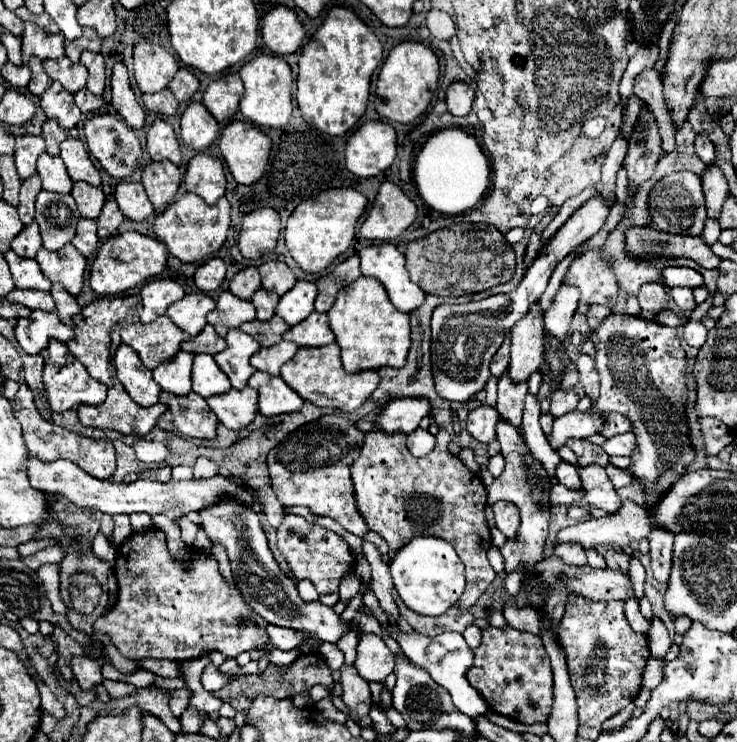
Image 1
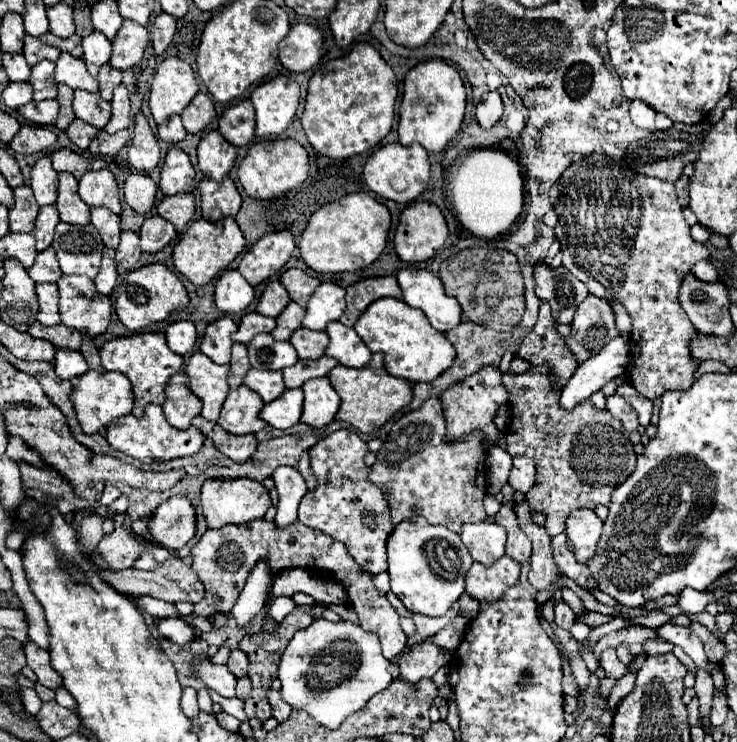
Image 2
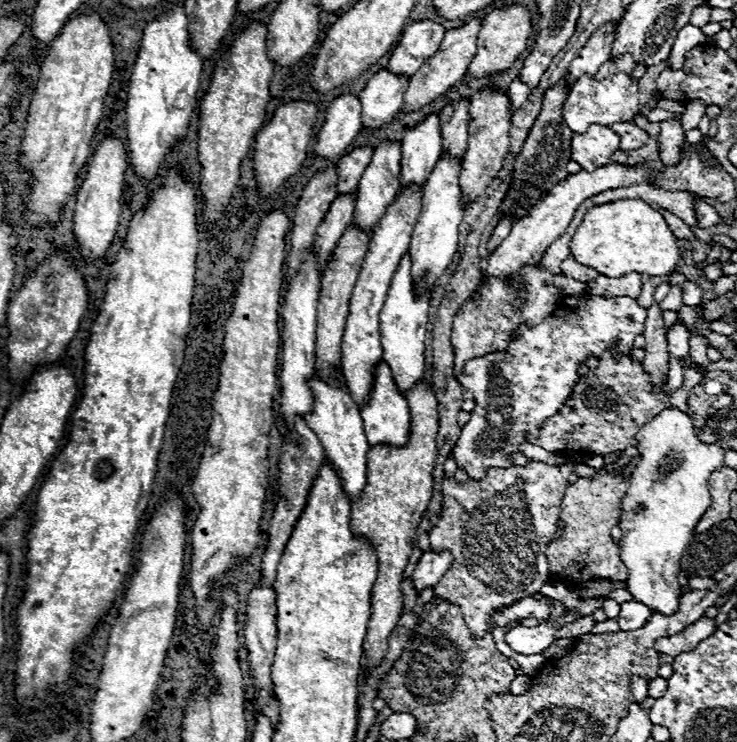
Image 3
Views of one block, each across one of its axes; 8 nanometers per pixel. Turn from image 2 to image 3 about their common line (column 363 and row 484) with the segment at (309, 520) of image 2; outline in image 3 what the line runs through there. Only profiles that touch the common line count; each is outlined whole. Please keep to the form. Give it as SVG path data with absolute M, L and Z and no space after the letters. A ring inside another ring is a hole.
M530 460L524 466L512 468L488 468L482 480L468 478L466 482L458 484L456 478L442 478L442 512L436 526L430 530L430 544L432 550L450 550L452 552L452 566L436 584L434 594L454 602L460 606L464 620L474 636L482 636L490 624L490 614L500 608L508 606L522 596L534 596L540 586L548 582L548 558L546 548L548 542L554 538L556 520L560 514L560 500L564 488L568 486L568 474L571 474L578 464L583 462L568 461L566 465L550 466L544 462Z

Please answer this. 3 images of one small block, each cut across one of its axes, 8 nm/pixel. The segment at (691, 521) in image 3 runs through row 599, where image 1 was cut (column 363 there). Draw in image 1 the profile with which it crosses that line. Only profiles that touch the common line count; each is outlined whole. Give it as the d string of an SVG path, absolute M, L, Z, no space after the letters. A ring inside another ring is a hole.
M362 634L358 642L358 654L354 668L366 682L384 682L394 670L396 656L376 634Z

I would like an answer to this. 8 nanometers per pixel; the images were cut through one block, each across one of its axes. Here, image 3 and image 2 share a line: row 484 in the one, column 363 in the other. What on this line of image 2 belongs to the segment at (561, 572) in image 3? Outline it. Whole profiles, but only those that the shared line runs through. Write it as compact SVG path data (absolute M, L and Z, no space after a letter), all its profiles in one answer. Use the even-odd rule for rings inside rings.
M256 518L248 524L236 524L236 526L228 524L218 530L208 530L202 536L202 540L192 548L192 558L194 558L192 570L200 576L200 580L206 586L206 600L218 612L230 612L234 608L252 568L260 560L264 560L272 576L276 576L282 570L306 568L306 570L316 570L318 574L340 582L348 592L348 604L358 614L360 626L368 632L380 634L384 658L388 660L394 658L406 646L406 634L402 632L398 622L400 616L388 602L386 594L374 586L372 582L374 574L360 568L342 542L332 540L328 534L320 530L304 526L298 520L286 528L278 528L274 520Z

